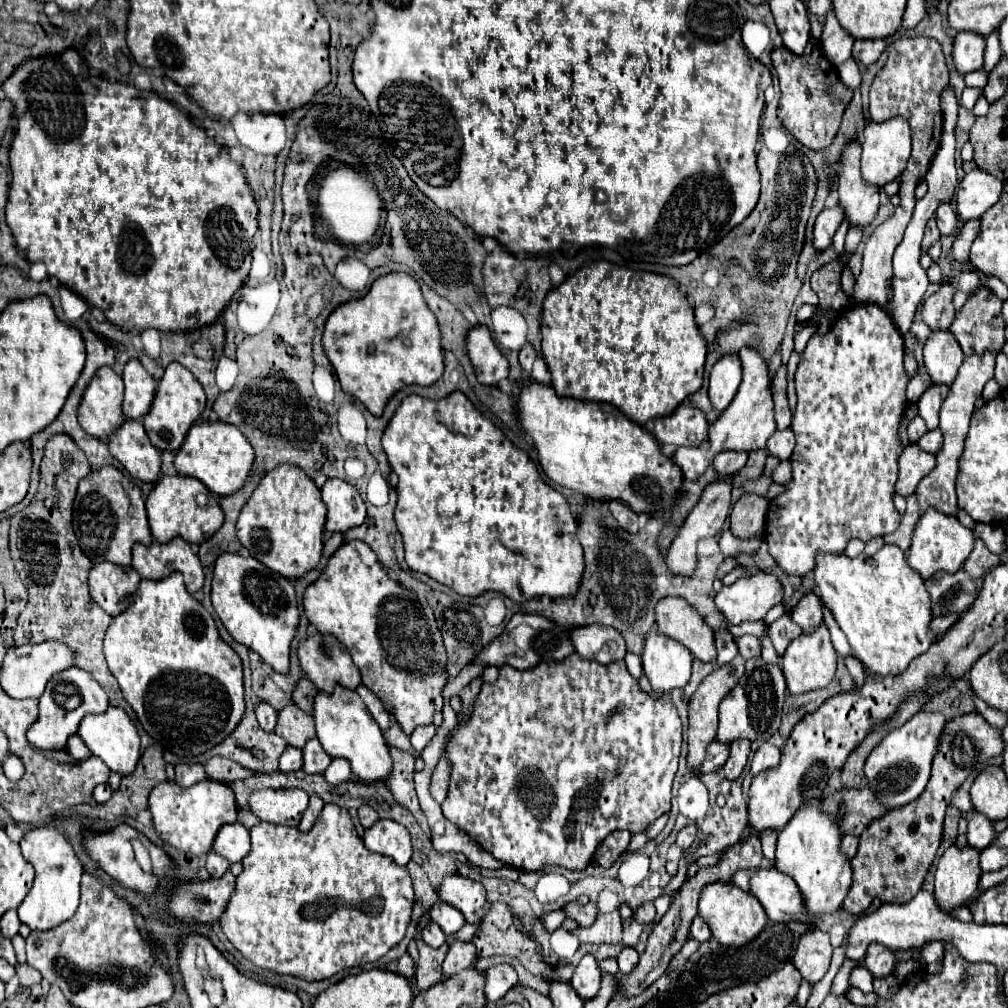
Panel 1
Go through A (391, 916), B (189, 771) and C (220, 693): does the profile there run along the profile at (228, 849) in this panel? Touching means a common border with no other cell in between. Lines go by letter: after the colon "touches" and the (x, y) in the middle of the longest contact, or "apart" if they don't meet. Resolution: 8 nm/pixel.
A: touches (250, 845)
B: apart
C: apart

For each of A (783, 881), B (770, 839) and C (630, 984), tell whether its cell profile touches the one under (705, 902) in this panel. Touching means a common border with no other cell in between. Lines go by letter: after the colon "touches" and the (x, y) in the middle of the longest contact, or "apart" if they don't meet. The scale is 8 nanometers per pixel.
A: touches (760, 904)
B: apart
C: touches (703, 888)

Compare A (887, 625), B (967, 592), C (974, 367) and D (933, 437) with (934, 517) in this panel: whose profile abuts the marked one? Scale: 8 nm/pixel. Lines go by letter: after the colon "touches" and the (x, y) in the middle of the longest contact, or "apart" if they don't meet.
A: touches (912, 567)
B: touches (945, 571)
C: touches (939, 510)
D: apart

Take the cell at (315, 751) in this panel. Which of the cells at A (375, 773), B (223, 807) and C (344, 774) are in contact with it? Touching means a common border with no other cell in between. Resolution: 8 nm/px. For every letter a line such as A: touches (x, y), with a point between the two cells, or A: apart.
A: touches (323, 748)
B: apart
C: touches (328, 766)

